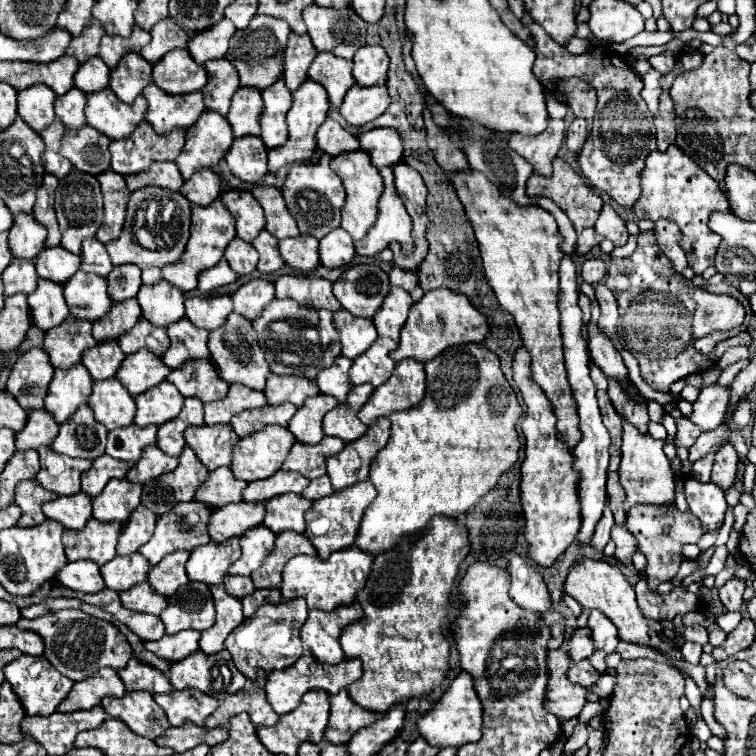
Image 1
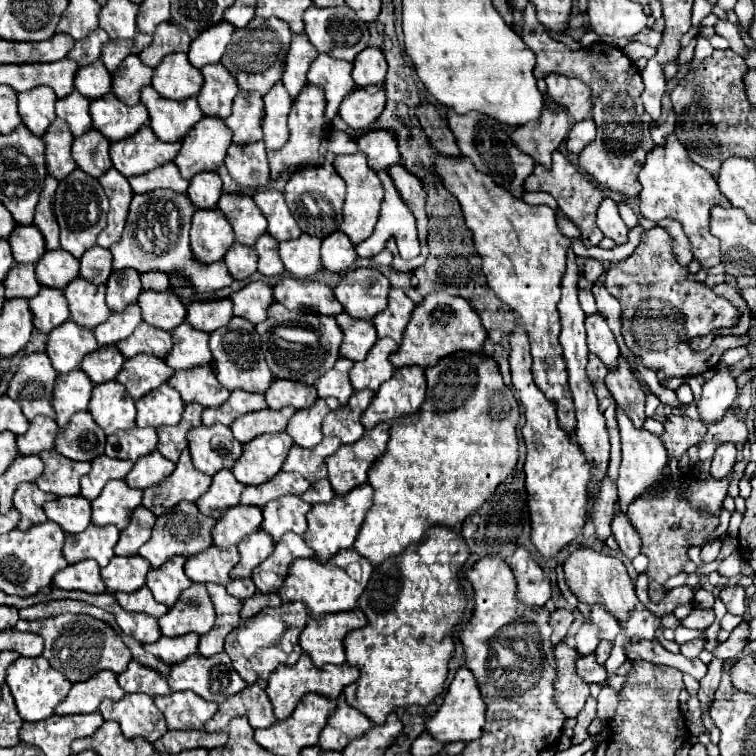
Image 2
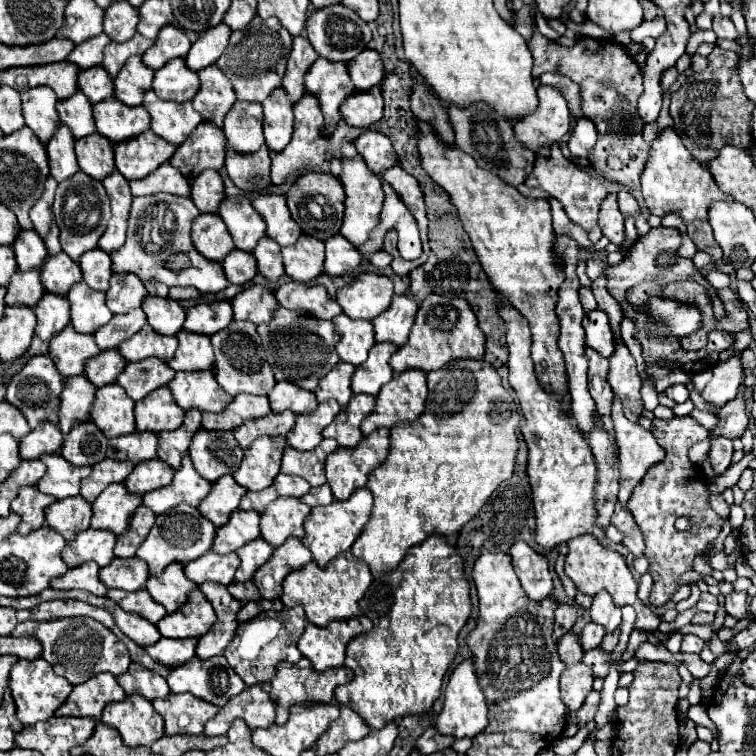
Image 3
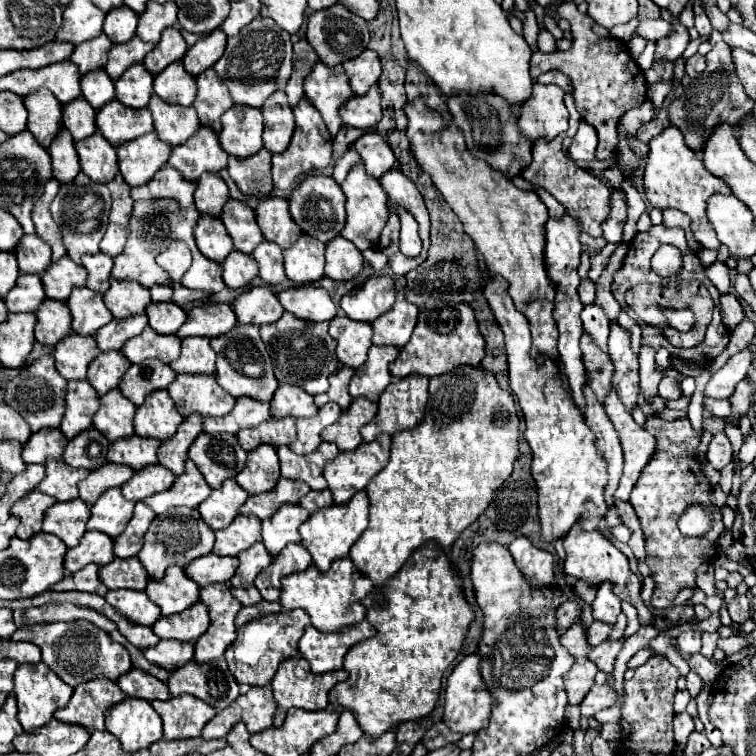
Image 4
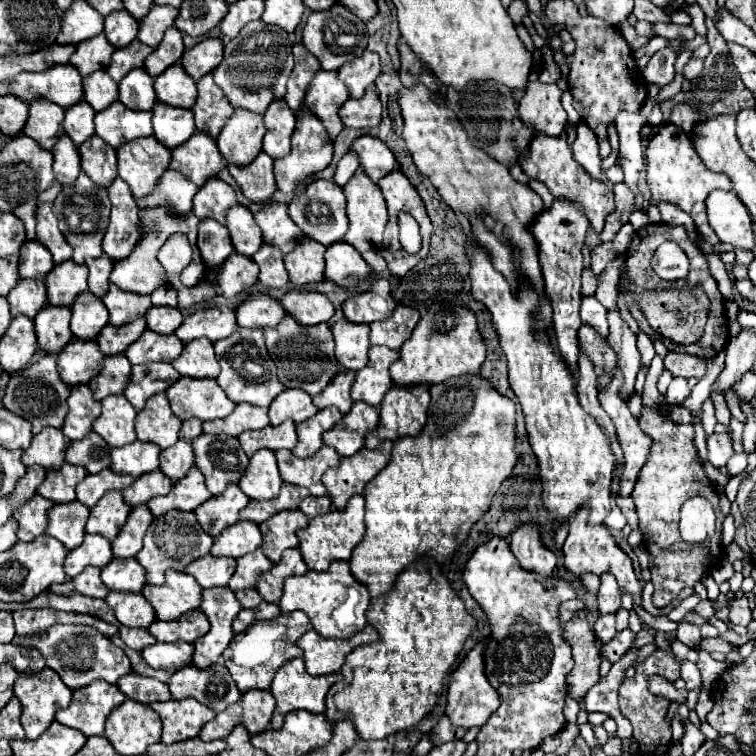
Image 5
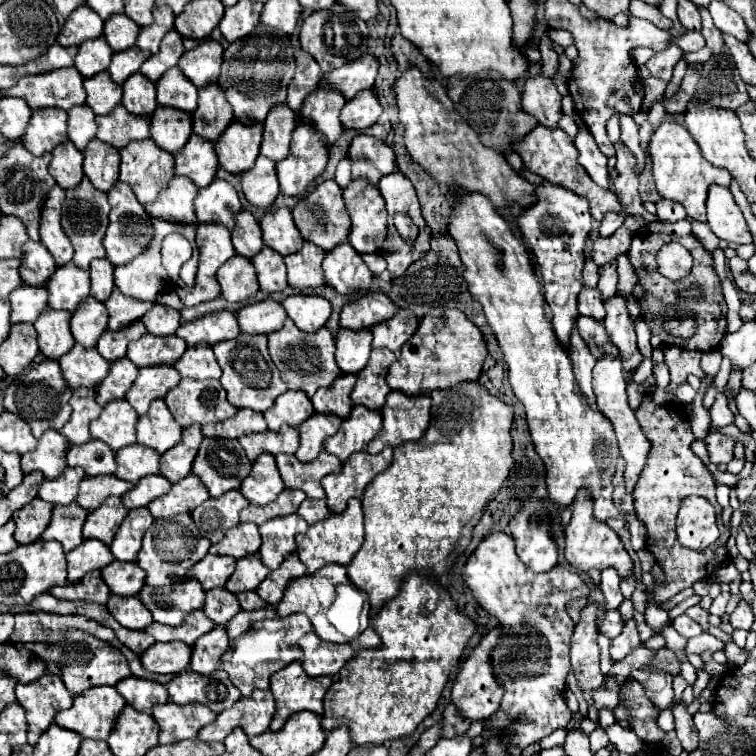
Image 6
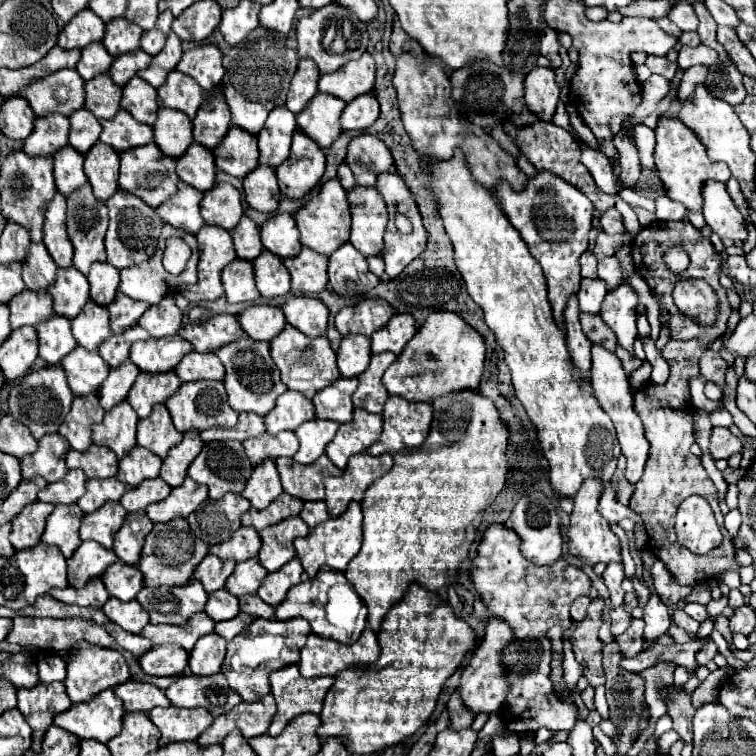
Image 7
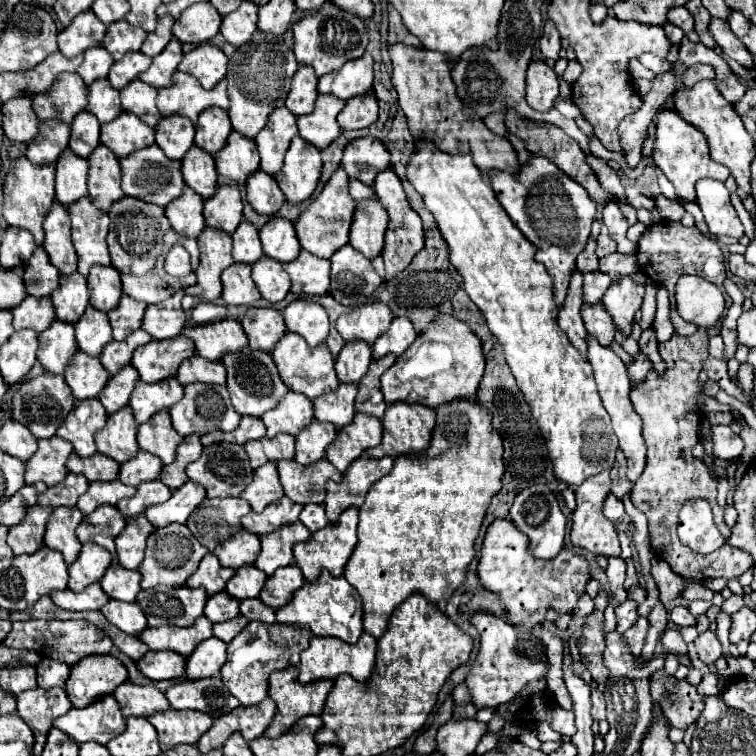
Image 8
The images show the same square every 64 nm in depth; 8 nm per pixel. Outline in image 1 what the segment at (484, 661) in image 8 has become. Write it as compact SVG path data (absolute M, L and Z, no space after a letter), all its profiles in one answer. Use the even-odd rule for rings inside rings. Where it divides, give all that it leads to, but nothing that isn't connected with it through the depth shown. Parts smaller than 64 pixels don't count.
M460 672L452 680L452 684L444 690L440 700L426 714L422 714L418 720L420 736L436 748L462 746L468 742L476 742L482 736L480 728L482 728L482 702L478 700L474 686L472 686L472 678L466 672Z

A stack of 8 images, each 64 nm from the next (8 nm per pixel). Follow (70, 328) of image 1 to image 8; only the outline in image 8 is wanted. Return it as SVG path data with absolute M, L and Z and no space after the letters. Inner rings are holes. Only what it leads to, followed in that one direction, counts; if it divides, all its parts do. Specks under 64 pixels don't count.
M80 350L72 358L72 364L68 364L64 376L68 386L72 388L74 398L78 400L98 396L110 378L108 370L100 364L96 356L88 356L86 352Z

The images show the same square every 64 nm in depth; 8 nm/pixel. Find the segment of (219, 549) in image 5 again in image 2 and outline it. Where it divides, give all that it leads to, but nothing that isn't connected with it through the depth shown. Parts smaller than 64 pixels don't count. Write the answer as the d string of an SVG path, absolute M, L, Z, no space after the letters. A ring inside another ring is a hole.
M238 504L236 508L228 508L220 520L216 520L212 528L212 540L218 548L230 548L234 544L240 544L240 540L260 530L262 510L260 508L248 508L244 504Z

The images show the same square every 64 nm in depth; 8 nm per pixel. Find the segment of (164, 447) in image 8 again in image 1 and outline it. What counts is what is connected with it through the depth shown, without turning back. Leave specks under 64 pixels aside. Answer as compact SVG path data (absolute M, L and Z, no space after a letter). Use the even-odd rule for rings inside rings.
M168 380L160 382L156 388L150 388L148 392L142 392L136 396L136 418L134 424L148 426L148 424L164 424L178 416L182 410L184 396L180 396L178 388L172 386Z

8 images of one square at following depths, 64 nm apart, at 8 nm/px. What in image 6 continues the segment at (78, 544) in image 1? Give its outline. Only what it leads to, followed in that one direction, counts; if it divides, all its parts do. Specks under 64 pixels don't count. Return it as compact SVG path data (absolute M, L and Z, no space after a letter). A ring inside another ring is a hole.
M84 540L78 548L66 554L68 560L68 582L76 584L80 576L92 570L102 570L114 562L114 556L108 546L100 540Z

